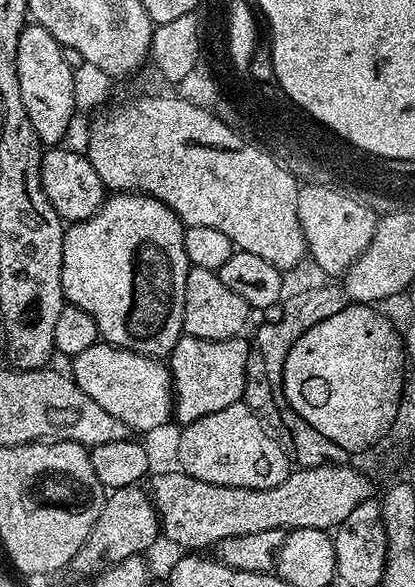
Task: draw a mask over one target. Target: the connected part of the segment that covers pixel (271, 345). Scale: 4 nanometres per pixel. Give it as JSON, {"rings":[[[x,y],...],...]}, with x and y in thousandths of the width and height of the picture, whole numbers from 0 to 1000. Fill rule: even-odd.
{"rings":[[[788,480],[749,494],[733,494],[682,513],[684,521],[675,538],[665,545],[651,545],[624,555],[617,566],[617,586],[612,589],[636,615],[636,634],[655,658],[660,681],[677,698],[680,717],[694,727],[708,755],[708,767],[701,775],[711,792],[733,799],[737,796],[781,796],[788,792],[836,792],[846,785],[846,772],[807,756],[800,750],[766,736],[754,724],[737,721],[718,702],[708,702],[687,680],[684,641],[689,610],[699,595],[718,583],[728,571],[747,562],[759,552],[771,552],[788,540],[819,532],[824,525],[841,520],[843,509],[829,491],[817,484]]]}

